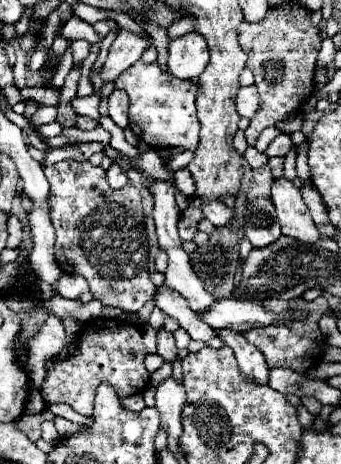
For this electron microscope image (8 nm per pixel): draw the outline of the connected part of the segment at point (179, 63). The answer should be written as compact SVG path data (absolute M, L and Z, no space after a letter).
M184 34L170 42L168 70L180 80L194 80L202 74L210 58L208 44L200 34Z

